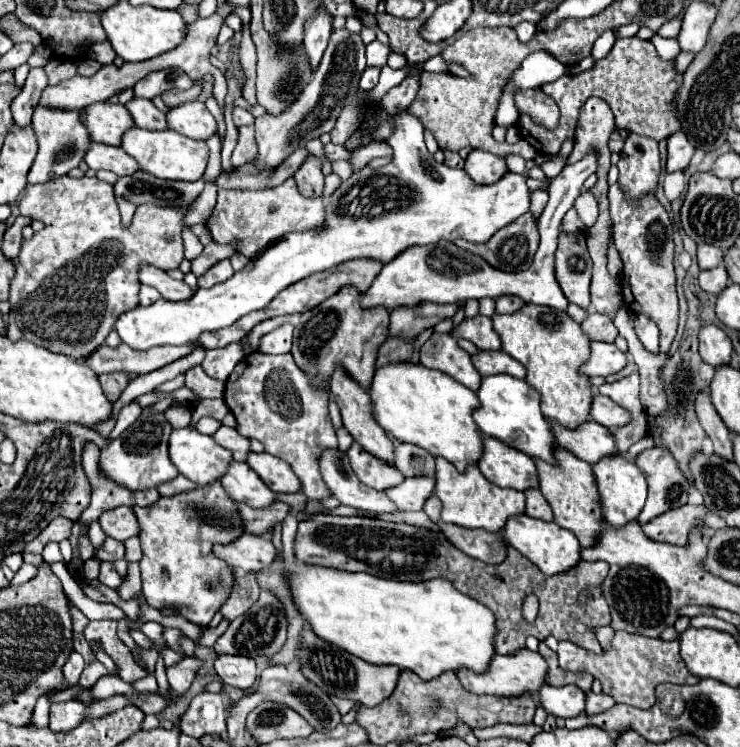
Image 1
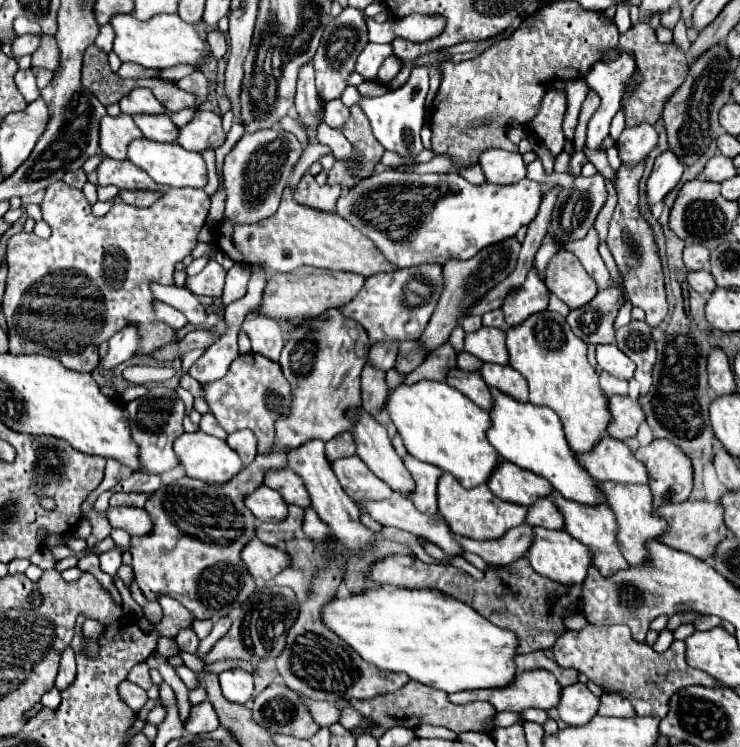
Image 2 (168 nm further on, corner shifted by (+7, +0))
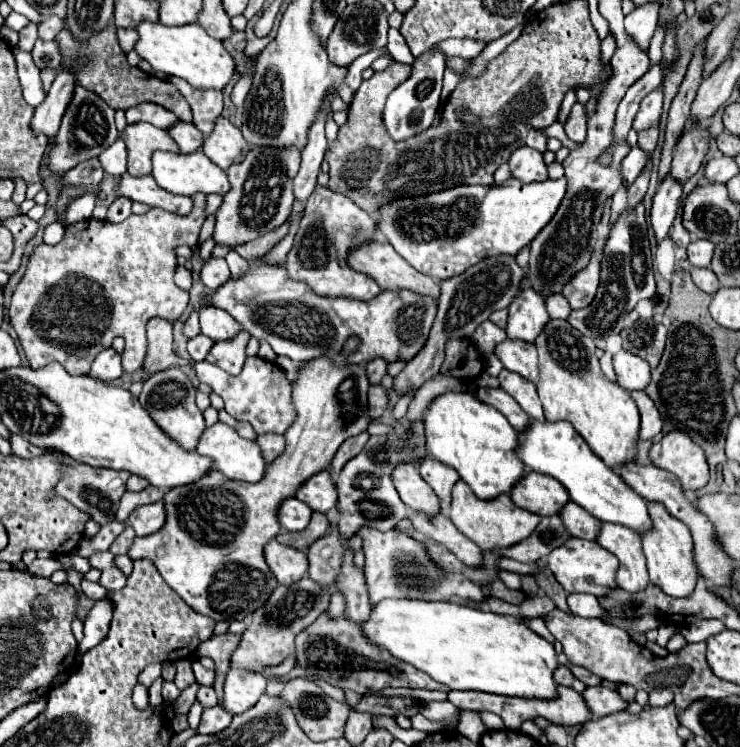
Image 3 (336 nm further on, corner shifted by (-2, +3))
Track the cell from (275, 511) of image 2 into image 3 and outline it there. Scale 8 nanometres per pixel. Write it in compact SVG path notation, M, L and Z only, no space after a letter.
M285 499L279 507L279 523L287 531L303 531L311 521L313 509L299 499Z

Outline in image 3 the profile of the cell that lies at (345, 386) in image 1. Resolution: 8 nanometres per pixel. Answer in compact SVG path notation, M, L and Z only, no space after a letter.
M399 463L397 469L393 471L393 483L395 483L395 489L397 489L401 501L409 509L419 511L427 517L439 515L439 511L441 511L439 499L433 495L433 489L423 481L423 477L419 475L415 465Z

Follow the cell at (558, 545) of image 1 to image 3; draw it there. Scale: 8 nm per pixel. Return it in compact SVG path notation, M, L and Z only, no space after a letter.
M577 537L569 539L565 545L551 551L549 569L567 593L591 593L595 597L605 597L609 591L617 589L615 573L619 569L619 559L595 541L585 541Z

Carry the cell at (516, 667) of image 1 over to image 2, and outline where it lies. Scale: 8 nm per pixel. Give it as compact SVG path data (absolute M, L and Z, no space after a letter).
M526 670L526 672L516 672L514 682L510 682L510 686L504 686L502 690L470 690L470 692L464 690L458 694L450 694L450 702L454 702L454 704L468 704L468 702L476 702L476 700L490 702L498 712L504 712L504 710L522 712L528 708L550 710L560 700L560 686L558 686L554 674L550 674L548 670Z

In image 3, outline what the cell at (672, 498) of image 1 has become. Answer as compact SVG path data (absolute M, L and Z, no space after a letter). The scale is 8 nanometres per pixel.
M679 431L667 433L659 443L653 443L649 457L657 467L671 471L685 491L697 491L709 481L709 467L703 449L693 443L689 435Z

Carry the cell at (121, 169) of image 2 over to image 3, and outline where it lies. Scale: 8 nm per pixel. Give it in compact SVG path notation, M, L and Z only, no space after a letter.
M125 173L119 181L117 193L123 197L129 197L131 201L139 201L151 207L159 207L177 215L187 215L191 213L193 207L193 199L191 197L181 197L181 195L171 195L167 191L163 191L155 179L151 175L143 175L143 177L133 177L129 173Z

